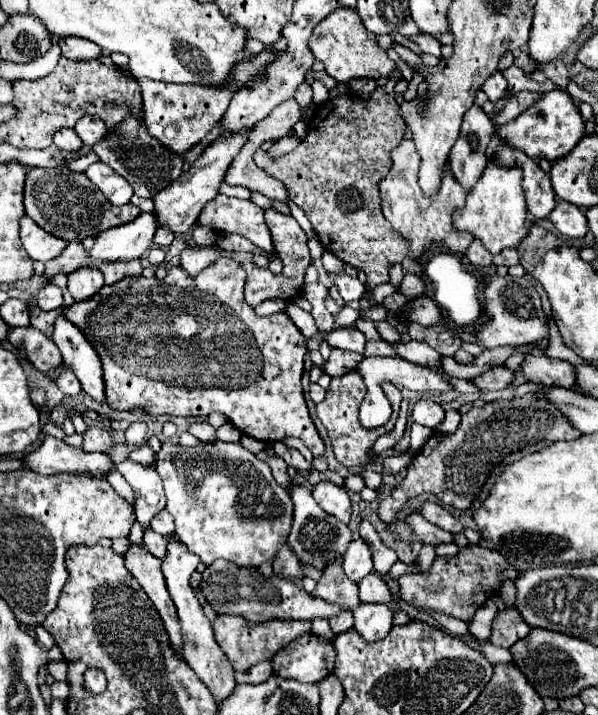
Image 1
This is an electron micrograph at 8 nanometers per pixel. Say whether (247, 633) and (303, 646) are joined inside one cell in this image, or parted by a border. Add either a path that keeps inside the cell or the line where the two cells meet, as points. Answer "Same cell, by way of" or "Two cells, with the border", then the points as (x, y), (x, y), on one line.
Two cells, with the border (271, 662), (271, 660), (278, 654), (278, 651), (285, 649), (290, 643), (293, 643), (294, 639), (297, 639), (299, 636), (311, 632)

